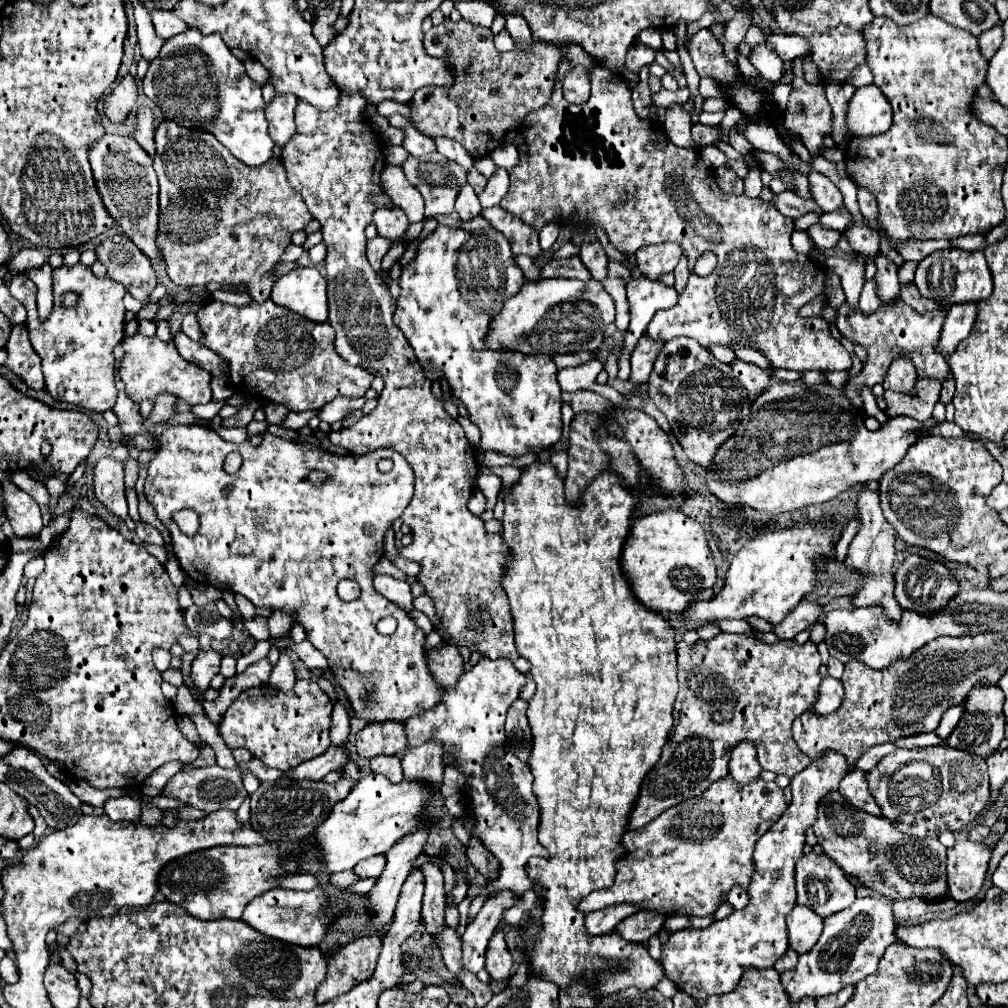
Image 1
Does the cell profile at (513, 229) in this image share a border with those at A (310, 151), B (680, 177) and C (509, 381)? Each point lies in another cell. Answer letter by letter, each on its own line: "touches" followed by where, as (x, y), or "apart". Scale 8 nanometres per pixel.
A: apart
B: touches (519, 218)
C: touches (505, 237)

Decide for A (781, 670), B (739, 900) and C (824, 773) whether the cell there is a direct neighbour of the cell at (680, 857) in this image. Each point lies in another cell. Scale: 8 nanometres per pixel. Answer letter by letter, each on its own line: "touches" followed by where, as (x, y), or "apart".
A: touches (678, 803)
B: touches (731, 889)
C: touches (755, 844)

